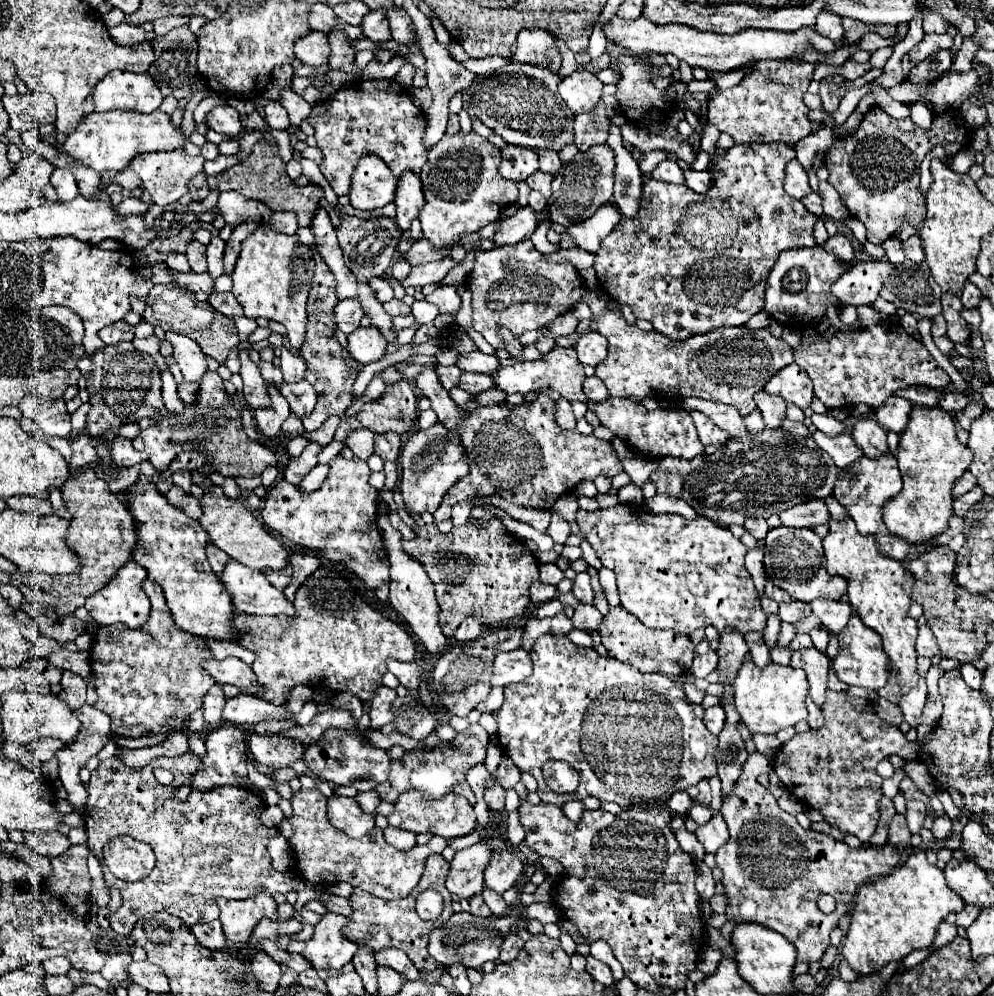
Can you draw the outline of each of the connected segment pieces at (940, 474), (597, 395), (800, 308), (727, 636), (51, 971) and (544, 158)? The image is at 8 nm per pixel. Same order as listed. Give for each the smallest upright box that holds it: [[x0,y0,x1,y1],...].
[[883,407,973,545],[583,375,609,401],[765,245,851,331],[717,629,747,681],[43,957,71,975],[537,149,561,175]]

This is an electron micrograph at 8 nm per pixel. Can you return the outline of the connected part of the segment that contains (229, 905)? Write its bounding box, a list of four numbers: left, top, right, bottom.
[217,893,277,943]

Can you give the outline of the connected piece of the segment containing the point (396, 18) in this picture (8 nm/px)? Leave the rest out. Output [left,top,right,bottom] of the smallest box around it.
[385,7,415,43]

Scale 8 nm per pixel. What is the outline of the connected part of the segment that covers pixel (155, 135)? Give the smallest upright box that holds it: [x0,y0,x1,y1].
[57,109,183,171]

